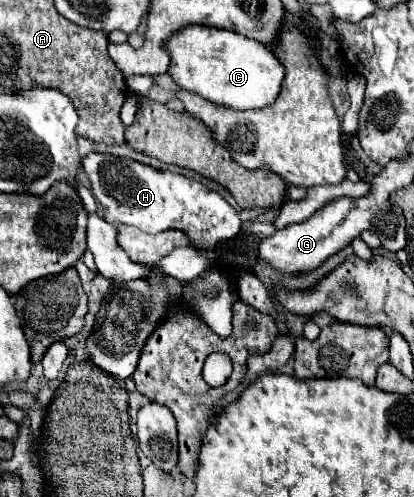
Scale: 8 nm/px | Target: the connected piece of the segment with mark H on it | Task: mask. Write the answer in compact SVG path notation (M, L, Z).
M88 154L82 160L82 166L108 224L134 226L150 234L176 228L182 230L198 250L212 250L218 242L226 242L240 232L242 222L238 212L218 192L182 174L162 172L148 164L112 154Z

